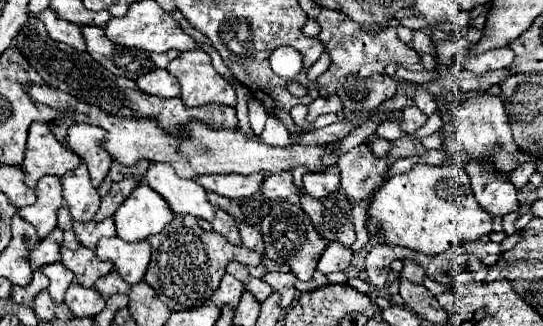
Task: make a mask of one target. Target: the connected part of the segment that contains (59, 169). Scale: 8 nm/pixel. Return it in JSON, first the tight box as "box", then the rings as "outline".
{"box":[22,122,82,188],"outline":[[[36,122],[30,126],[26,158],[22,162],[26,184],[30,188],[34,188],[42,176],[64,176],[68,170],[78,168],[80,162],[82,160],[76,156],[76,152],[54,138],[48,122]]]}

